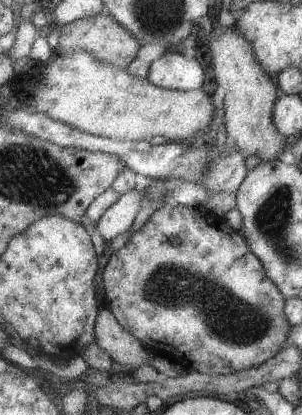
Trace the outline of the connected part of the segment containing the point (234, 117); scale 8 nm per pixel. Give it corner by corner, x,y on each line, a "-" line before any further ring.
219,17
213,21
215,27
210,33
214,41
211,67
214,82
225,92
223,108
229,144
245,157
253,154
263,162
275,160
285,143
285,137
277,130
273,120
273,109
281,95
276,79
261,66
253,43
241,35
235,24
219,23

